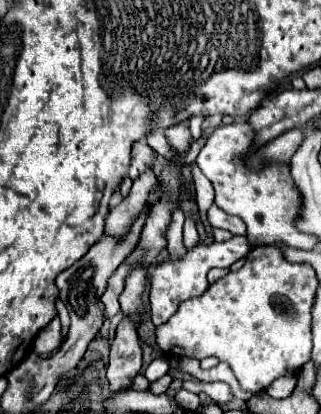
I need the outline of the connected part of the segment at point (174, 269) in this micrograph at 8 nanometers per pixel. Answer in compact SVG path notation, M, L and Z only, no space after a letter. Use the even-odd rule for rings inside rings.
M233 235L229 241L223 241L223 243L209 243L209 245L199 243L197 247L187 251L183 259L169 257L163 263L159 263L151 277L151 319L153 323L155 325L165 323L177 311L181 301L203 295L205 289L209 287L207 271L211 267L231 267L237 259L245 257L249 251L251 251L251 243L247 235Z

